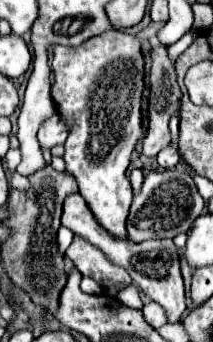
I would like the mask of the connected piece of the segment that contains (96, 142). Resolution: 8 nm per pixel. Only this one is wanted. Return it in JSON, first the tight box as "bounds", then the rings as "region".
{"bounds":[52,30,144,238],"region":[[[106,30],[82,46],[54,46],[52,100],[68,126],[66,170],[76,178],[96,220],[116,238],[126,236],[132,188],[126,174],[130,154],[142,138],[144,56],[132,34]]]}

